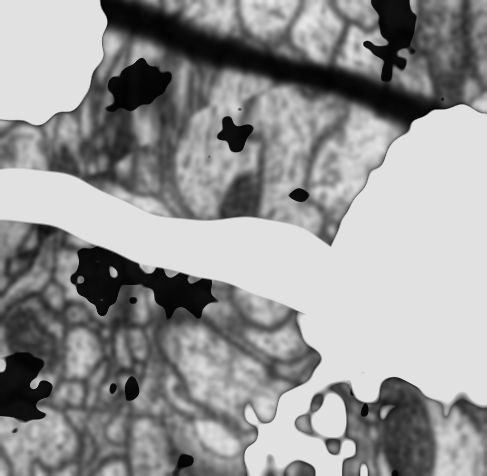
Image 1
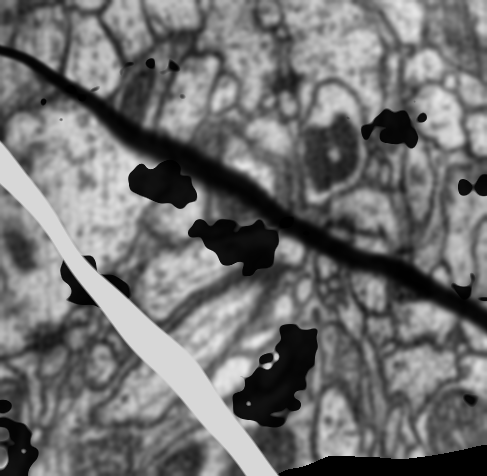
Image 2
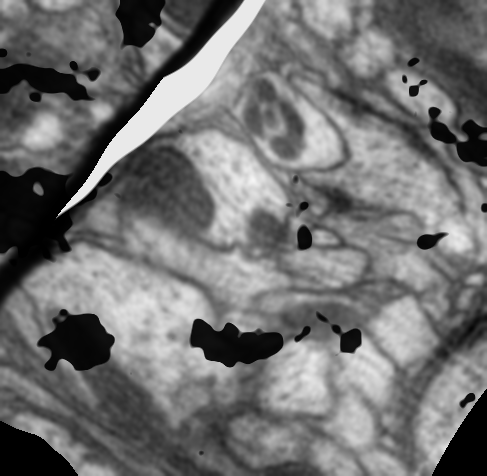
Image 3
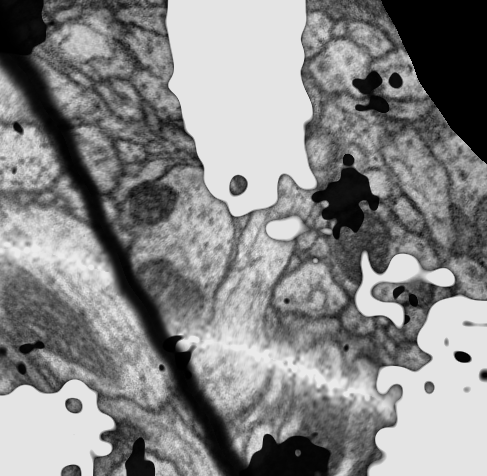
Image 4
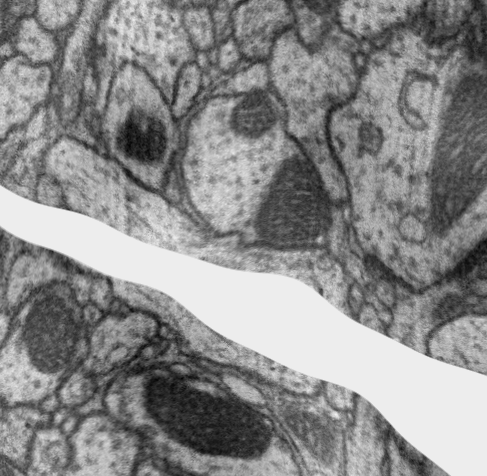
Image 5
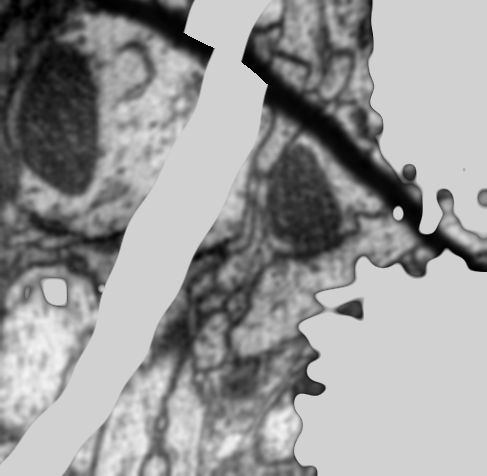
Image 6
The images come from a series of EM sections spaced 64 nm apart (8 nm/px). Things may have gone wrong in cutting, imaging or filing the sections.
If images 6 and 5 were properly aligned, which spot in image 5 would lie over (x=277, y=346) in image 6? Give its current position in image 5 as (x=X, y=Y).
(x=284, y=392)

